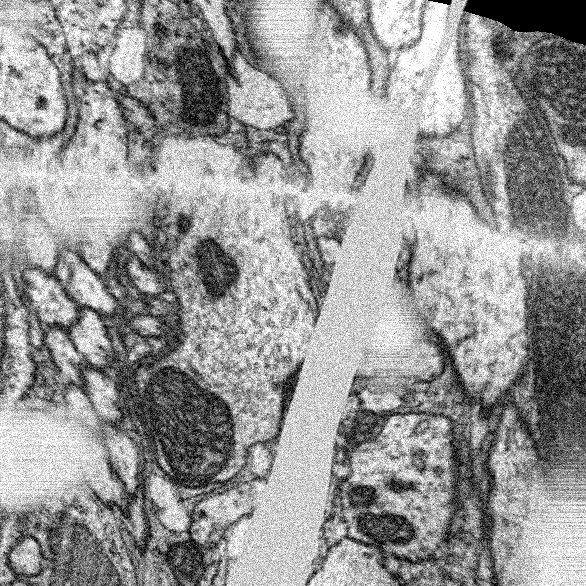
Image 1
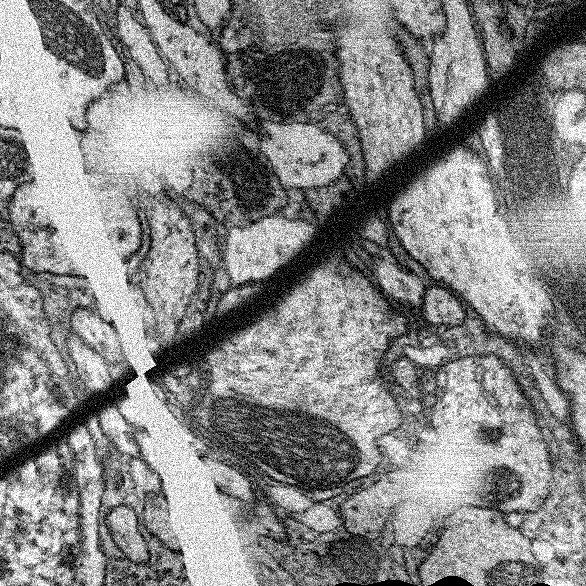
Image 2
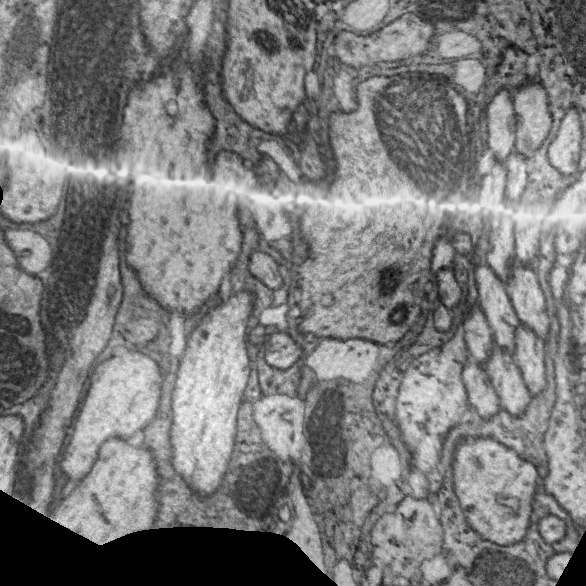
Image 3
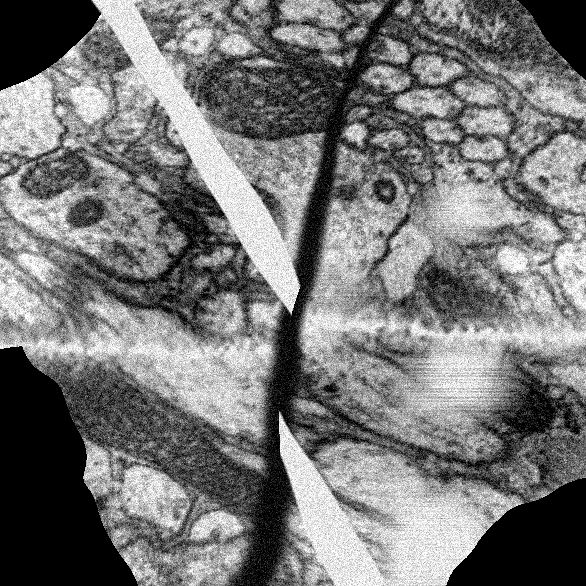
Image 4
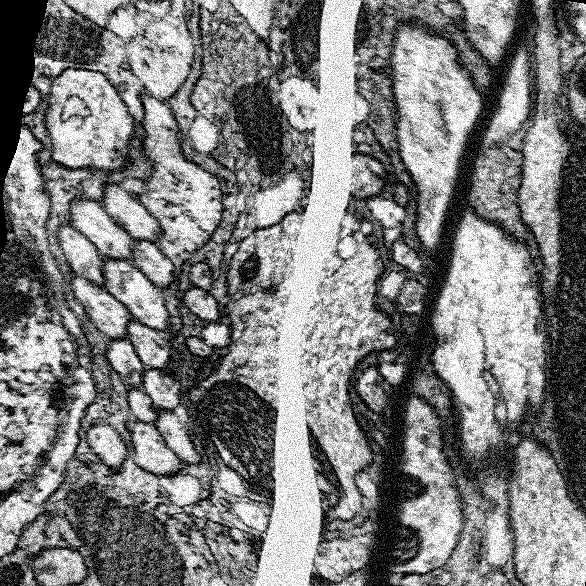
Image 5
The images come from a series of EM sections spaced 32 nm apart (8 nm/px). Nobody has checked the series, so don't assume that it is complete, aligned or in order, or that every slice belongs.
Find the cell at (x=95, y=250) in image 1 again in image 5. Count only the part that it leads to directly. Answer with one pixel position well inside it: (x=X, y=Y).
(x=159, y=271)

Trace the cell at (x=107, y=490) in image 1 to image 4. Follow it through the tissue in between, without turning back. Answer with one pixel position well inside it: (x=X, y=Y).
(x=317, y=8)

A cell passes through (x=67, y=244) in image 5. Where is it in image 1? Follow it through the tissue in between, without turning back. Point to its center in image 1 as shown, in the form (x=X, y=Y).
(x=43, y=252)

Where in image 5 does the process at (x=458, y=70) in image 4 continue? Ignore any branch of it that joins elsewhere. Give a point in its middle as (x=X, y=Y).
(x=112, y=319)

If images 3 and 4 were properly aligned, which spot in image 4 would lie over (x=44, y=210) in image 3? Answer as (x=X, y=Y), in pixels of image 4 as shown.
(x=182, y=503)

